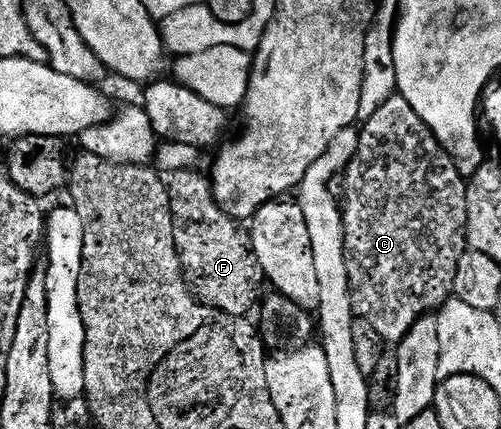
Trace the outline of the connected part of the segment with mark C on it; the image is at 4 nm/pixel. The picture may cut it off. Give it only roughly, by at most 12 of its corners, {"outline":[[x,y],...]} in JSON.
{"outline":[[397,93],[340,206],[352,309],[387,344],[453,296],[467,180]]}

